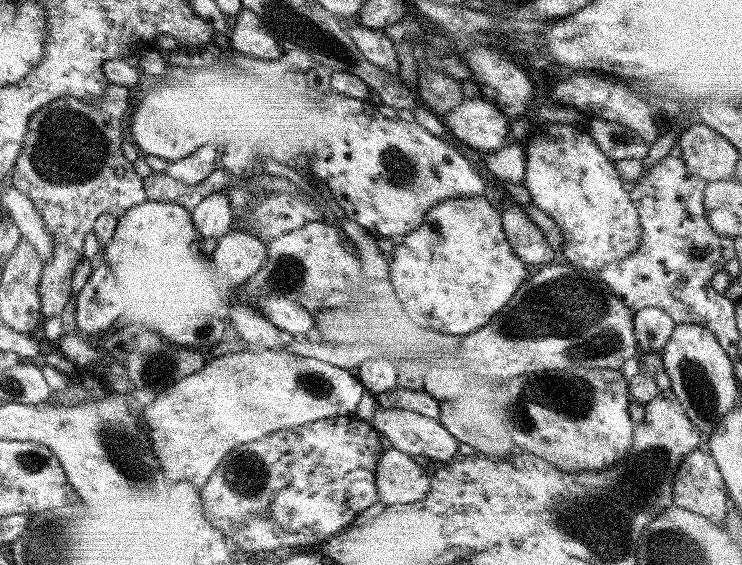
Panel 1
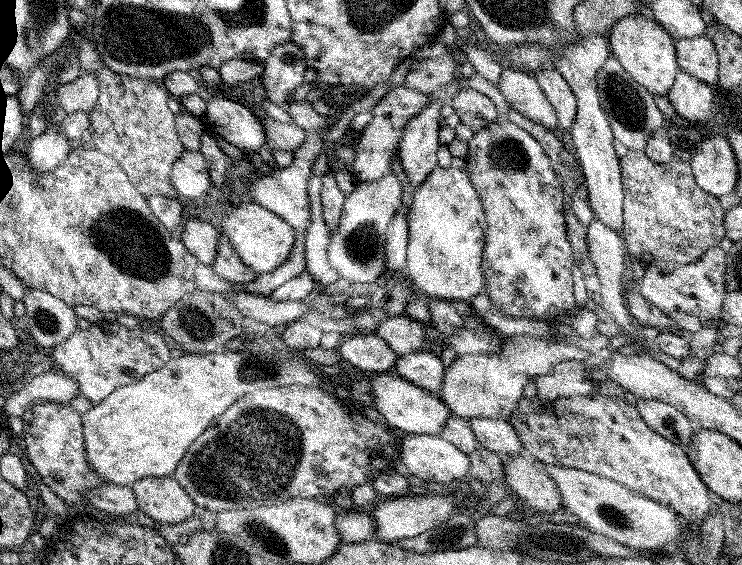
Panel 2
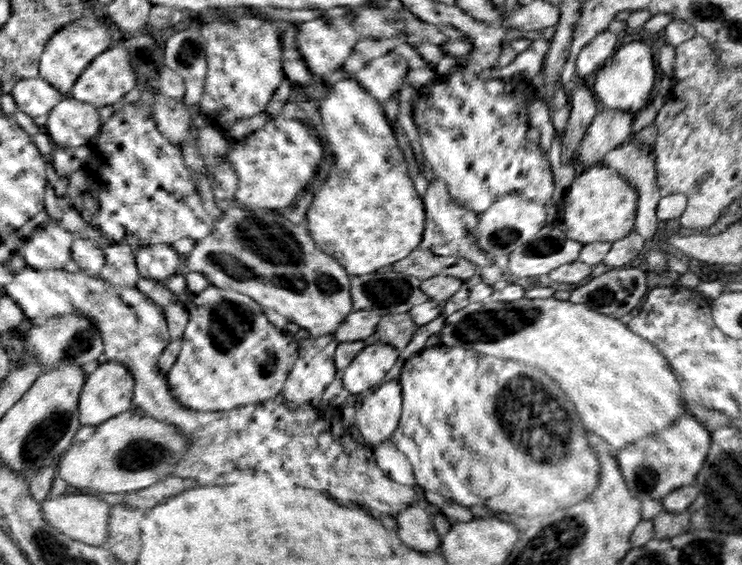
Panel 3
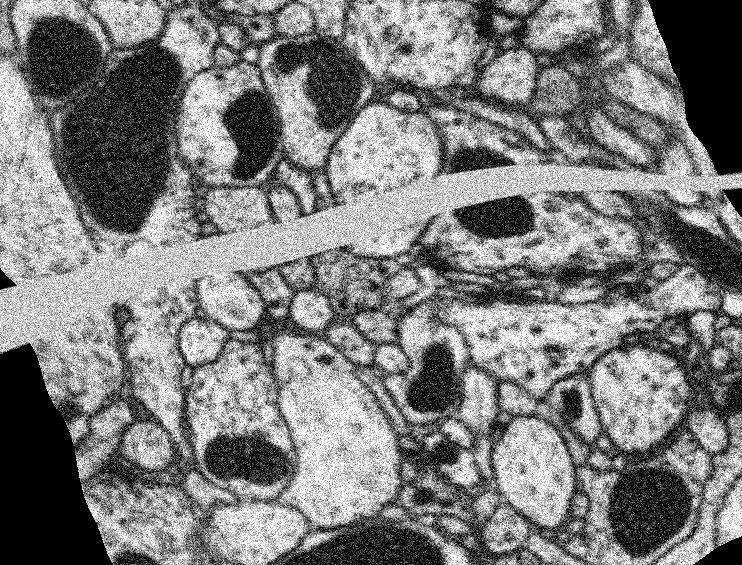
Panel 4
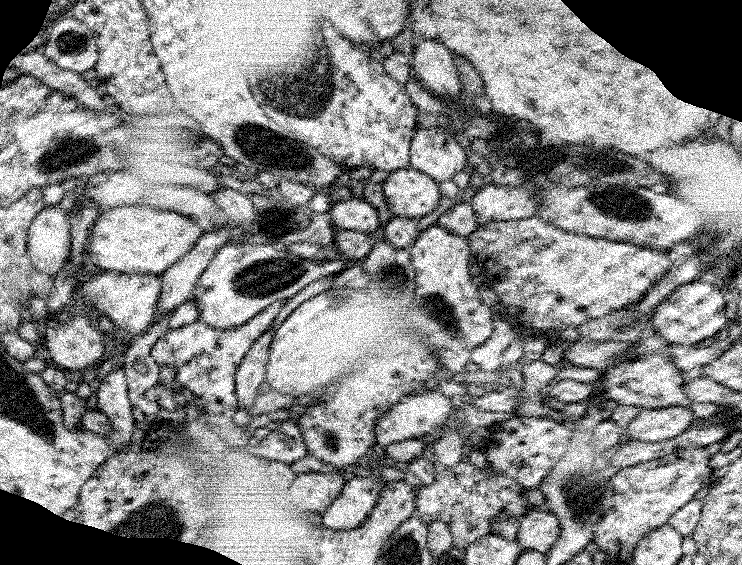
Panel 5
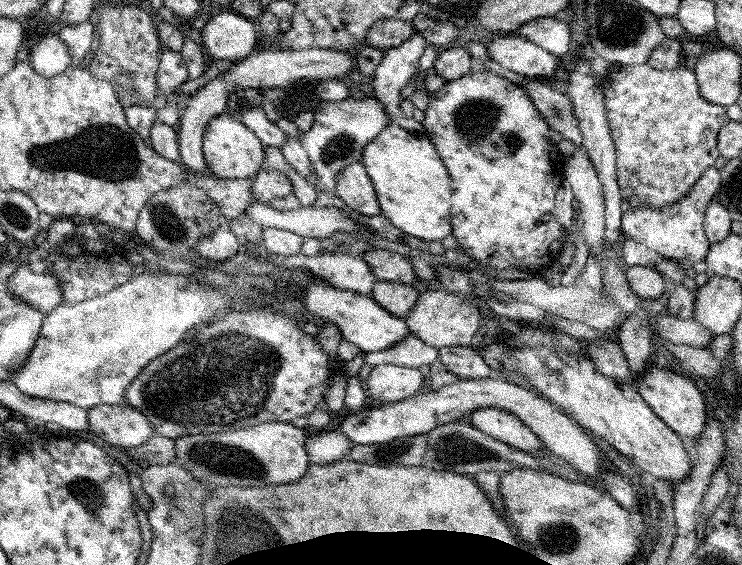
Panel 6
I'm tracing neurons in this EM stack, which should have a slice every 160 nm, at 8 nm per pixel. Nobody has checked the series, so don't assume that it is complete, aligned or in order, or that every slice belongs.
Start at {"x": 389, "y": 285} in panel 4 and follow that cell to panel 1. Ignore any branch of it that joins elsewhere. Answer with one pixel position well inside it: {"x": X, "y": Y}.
{"x": 374, "y": 266}

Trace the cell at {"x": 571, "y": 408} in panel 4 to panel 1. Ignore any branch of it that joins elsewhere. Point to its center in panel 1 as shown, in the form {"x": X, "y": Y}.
{"x": 197, "y": 166}

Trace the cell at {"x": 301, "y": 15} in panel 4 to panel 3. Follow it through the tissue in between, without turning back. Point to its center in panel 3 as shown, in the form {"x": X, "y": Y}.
{"x": 157, "y": 262}

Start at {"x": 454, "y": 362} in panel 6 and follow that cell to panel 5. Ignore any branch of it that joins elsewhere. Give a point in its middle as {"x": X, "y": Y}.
{"x": 460, "y": 218}

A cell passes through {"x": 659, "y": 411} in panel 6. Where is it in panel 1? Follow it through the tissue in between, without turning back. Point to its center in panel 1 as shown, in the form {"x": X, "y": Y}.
{"x": 696, "y": 488}

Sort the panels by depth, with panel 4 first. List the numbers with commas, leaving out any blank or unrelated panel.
4, 1, 3, 5, 2, 6

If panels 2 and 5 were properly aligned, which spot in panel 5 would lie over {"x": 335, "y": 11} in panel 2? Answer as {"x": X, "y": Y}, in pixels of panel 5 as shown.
{"x": 130, "y": 491}

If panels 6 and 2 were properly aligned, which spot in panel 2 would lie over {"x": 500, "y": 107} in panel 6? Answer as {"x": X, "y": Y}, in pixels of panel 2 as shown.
{"x": 521, "y": 157}

